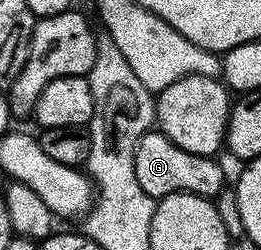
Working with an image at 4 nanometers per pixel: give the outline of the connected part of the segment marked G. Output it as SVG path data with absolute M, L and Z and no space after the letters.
M161 132L145 134L136 144L136 180L140 188L156 200L170 194L195 194L201 198L217 199L227 189L226 170L217 157L205 158L192 152L184 152L168 136Z

